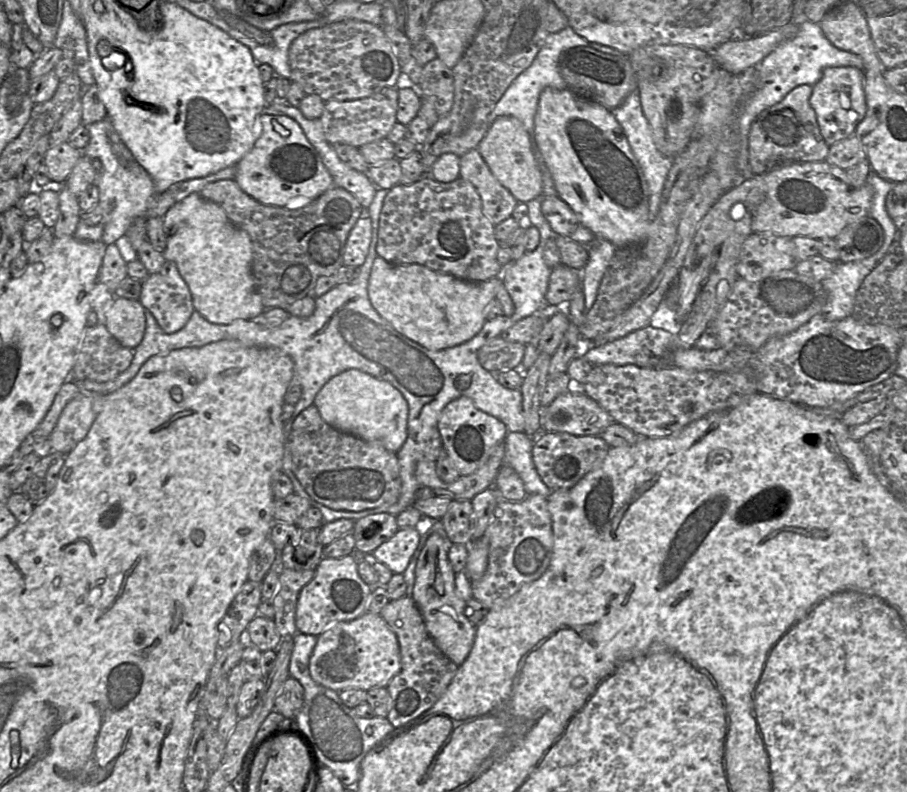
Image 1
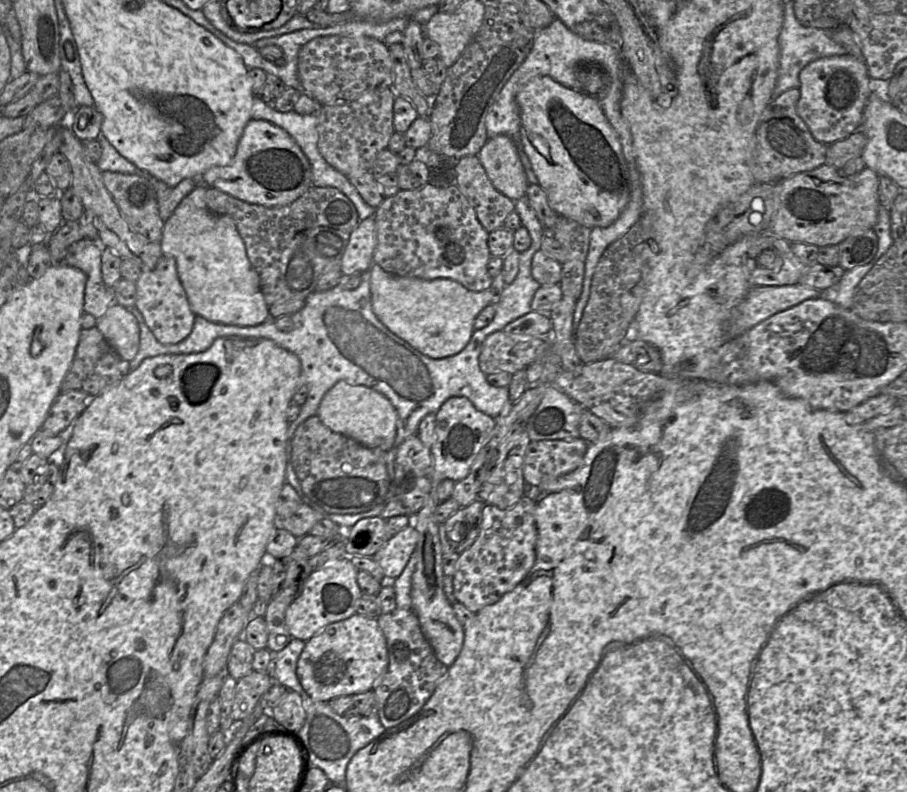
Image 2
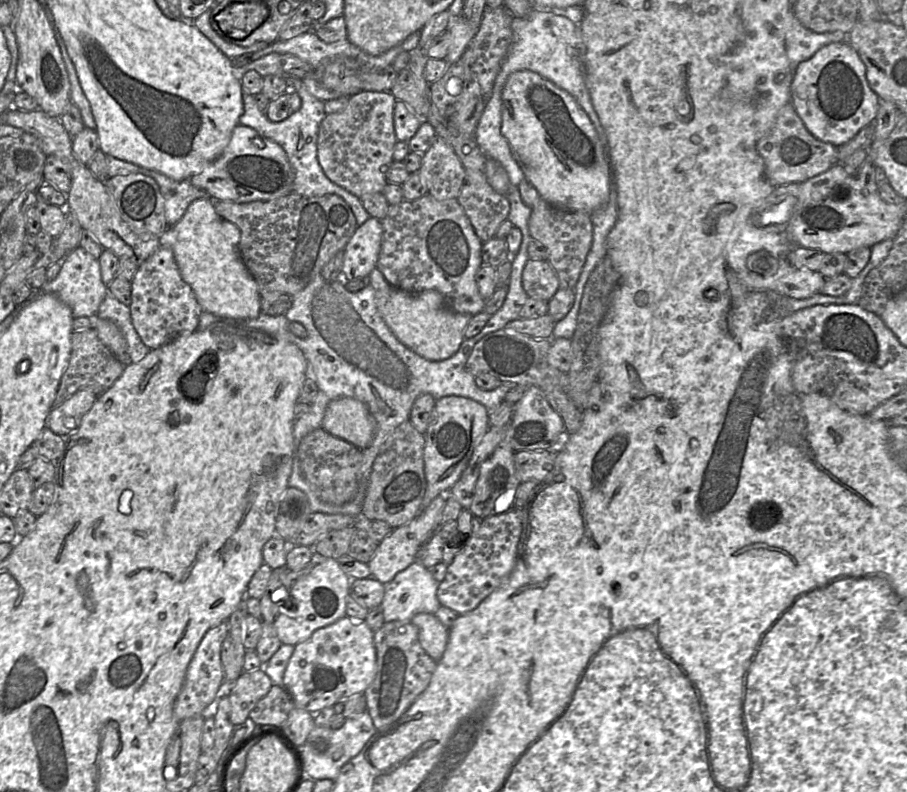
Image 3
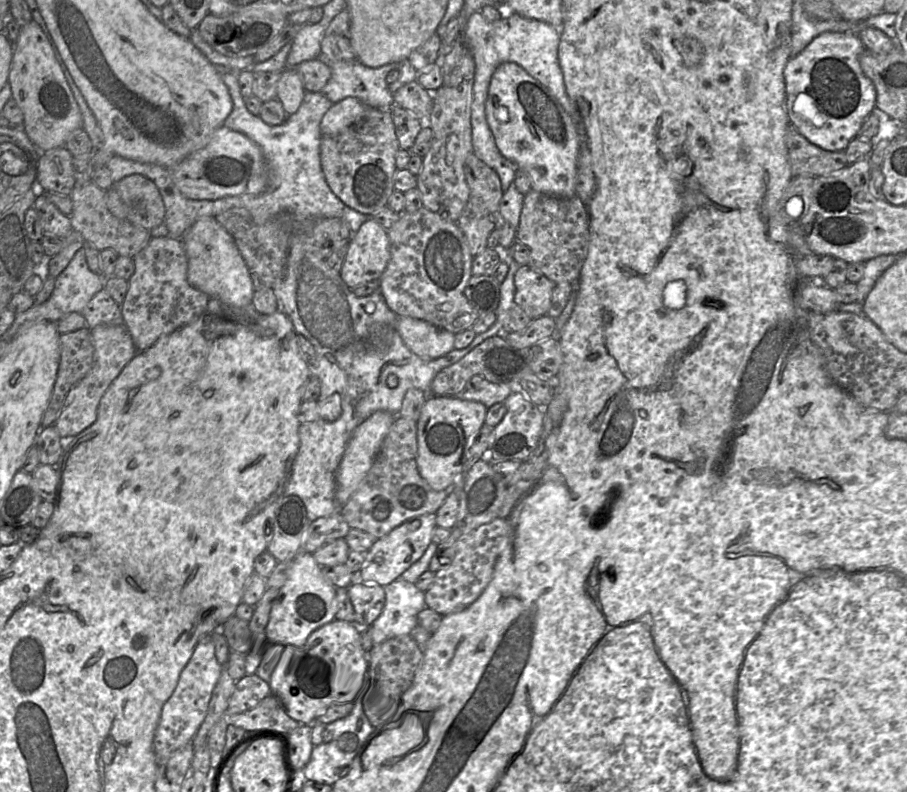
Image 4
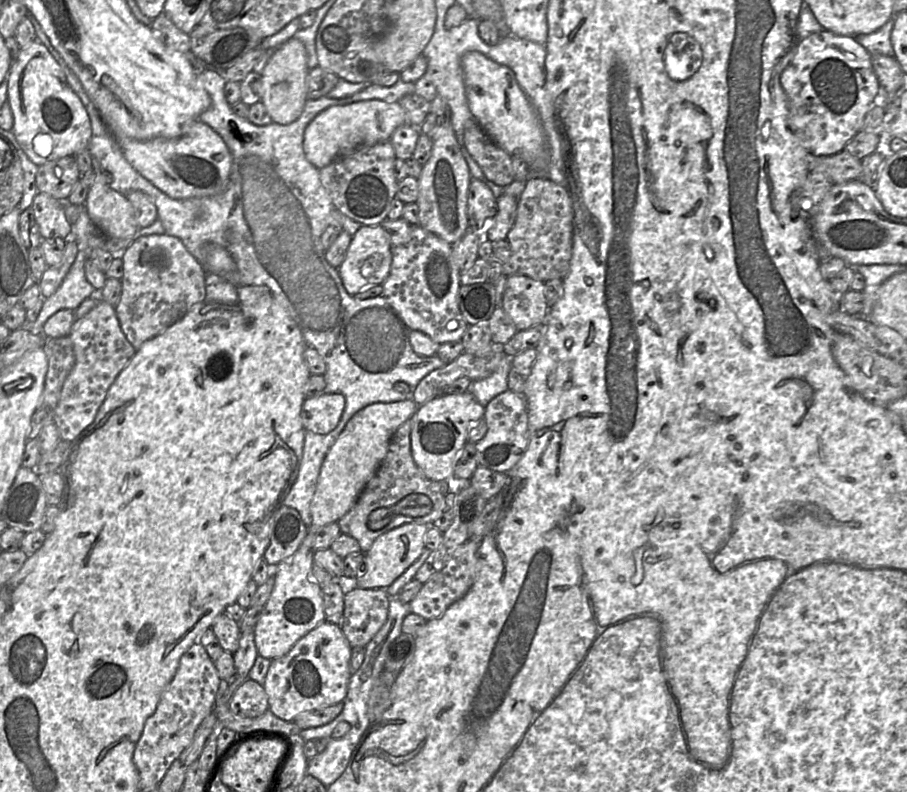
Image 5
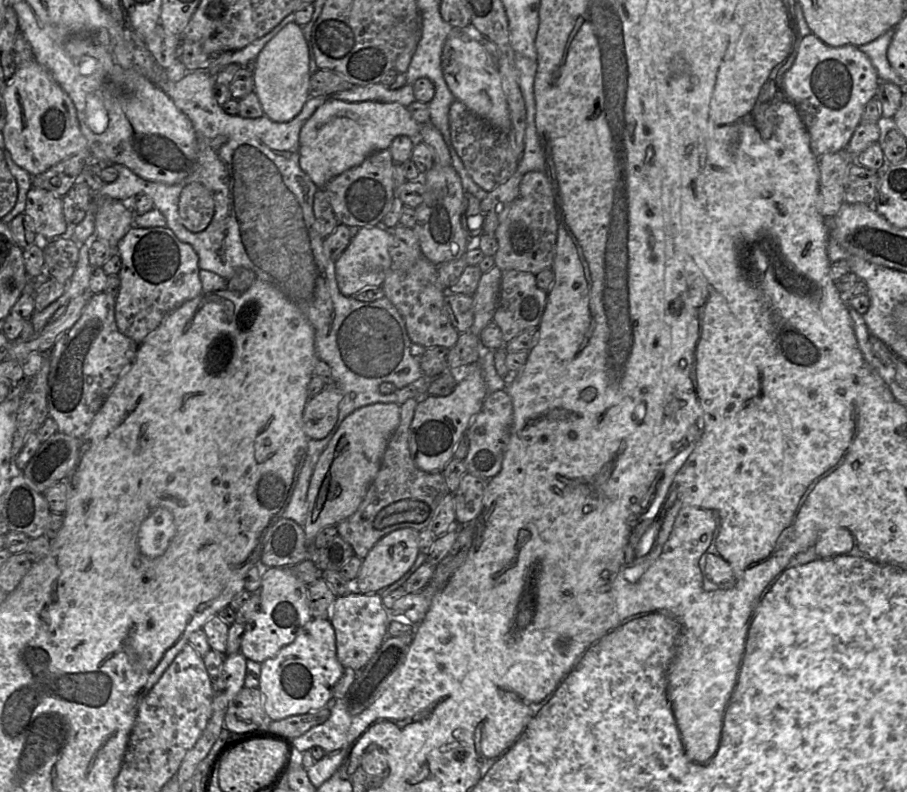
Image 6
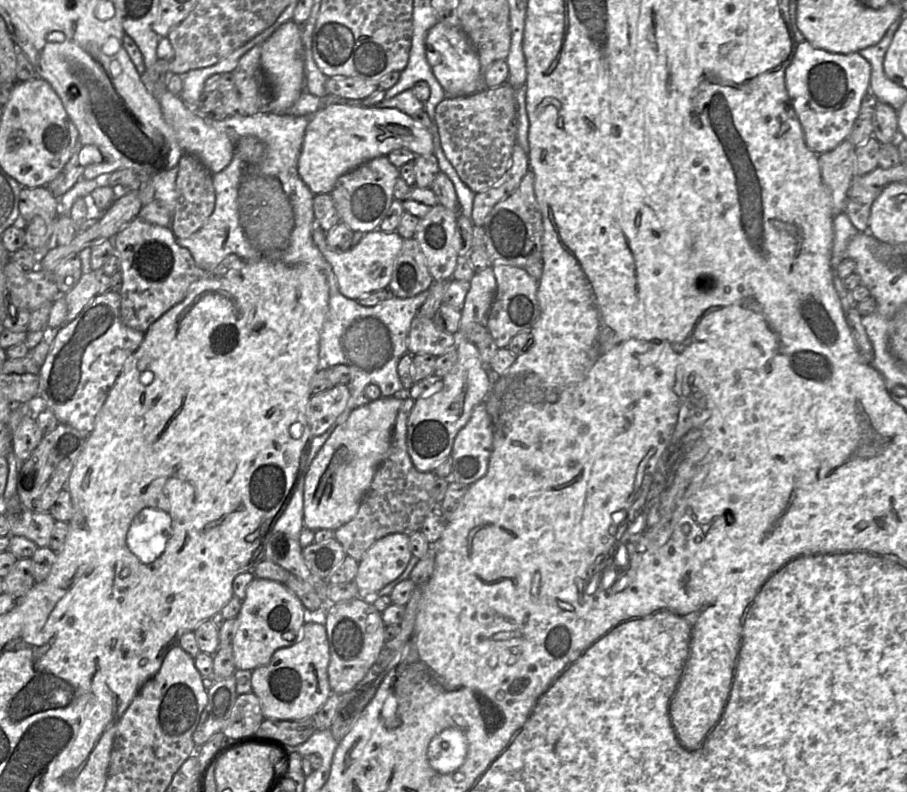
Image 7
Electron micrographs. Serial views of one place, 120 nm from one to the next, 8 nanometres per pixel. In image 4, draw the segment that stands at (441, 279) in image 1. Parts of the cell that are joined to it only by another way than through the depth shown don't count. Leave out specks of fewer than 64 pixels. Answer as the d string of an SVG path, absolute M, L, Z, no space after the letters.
M398 316L398 331L407 348L424 359L437 359L454 349L455 334L421 319Z

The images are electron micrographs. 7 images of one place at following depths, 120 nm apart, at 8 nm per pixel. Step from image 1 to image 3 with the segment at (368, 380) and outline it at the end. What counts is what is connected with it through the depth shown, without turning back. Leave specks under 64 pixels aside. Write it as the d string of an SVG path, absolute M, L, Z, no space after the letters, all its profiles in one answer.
M349 397L331 400L322 420L324 430L361 450L371 444L375 427L375 420L367 406Z

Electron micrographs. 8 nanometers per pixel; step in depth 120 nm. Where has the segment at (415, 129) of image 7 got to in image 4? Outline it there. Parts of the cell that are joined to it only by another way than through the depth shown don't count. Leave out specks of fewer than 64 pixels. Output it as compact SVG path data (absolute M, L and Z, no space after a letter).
M353 97L334 103L324 114L320 131L322 136L336 136L362 120L372 108Z

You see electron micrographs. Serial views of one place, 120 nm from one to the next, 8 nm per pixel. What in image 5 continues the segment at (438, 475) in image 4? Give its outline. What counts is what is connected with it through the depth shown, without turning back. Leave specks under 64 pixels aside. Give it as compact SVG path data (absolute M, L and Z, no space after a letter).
M469 392L446 394L418 406L411 427L411 452L418 468L434 481L451 479L455 458L467 443L472 427L484 417L485 408Z

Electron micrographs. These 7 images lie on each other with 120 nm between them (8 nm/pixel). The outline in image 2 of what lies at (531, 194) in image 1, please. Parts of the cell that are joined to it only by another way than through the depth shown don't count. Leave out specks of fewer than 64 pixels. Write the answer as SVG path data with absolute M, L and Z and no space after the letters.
M506 135L488 138L478 153L479 160L493 186L514 202L525 197L530 185L518 147Z

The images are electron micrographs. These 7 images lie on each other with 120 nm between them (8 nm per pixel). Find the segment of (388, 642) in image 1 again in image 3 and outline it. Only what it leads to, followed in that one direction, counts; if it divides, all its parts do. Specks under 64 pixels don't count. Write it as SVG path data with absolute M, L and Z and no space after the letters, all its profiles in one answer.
M345 616L295 645L283 676L294 705L315 714L353 695L364 695L377 670L374 633L364 620Z

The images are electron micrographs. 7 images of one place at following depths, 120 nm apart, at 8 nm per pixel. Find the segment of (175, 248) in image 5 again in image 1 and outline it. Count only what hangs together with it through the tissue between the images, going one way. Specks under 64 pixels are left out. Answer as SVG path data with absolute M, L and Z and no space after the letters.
M171 261L142 281L138 300L167 334L182 329L194 311L190 290Z

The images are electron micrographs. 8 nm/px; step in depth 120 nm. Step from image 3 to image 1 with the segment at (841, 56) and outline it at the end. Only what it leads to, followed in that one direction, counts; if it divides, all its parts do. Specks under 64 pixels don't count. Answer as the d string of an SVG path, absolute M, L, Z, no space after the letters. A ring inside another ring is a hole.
M852 66L827 67L819 81L813 85L809 103L815 111L820 132L829 146L854 135L859 120L864 119L867 112L864 87L863 70ZM849 109L858 114L858 119L854 122L847 119Z

